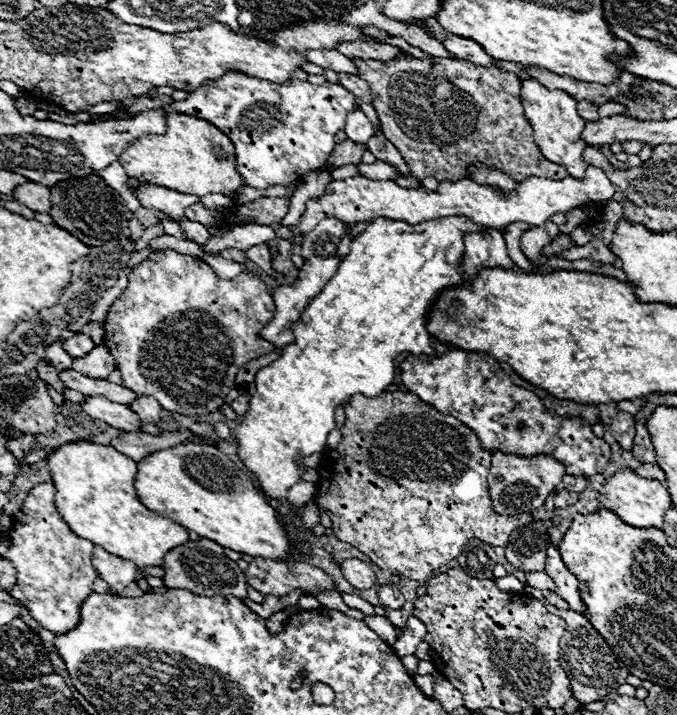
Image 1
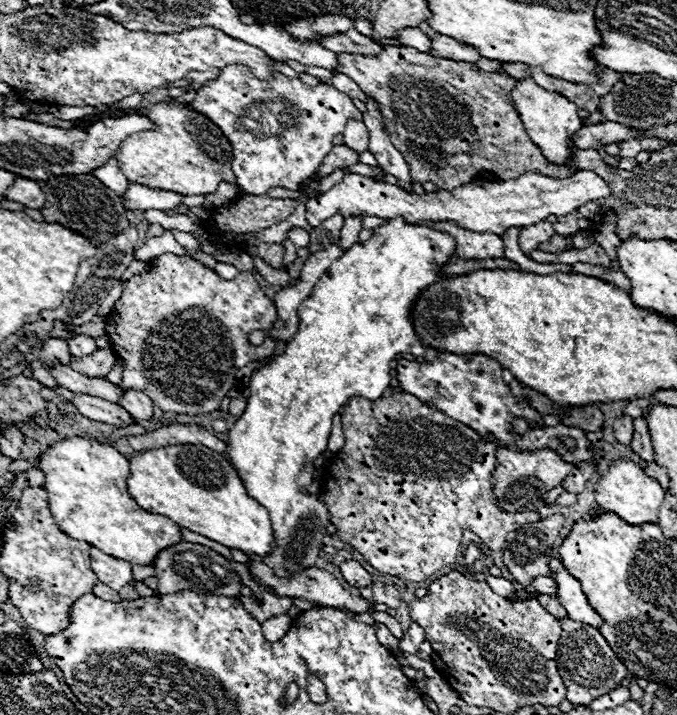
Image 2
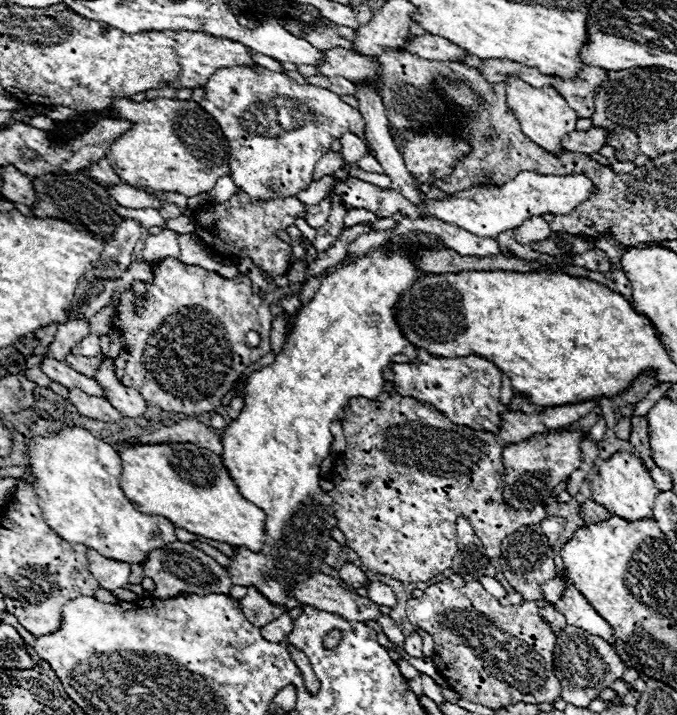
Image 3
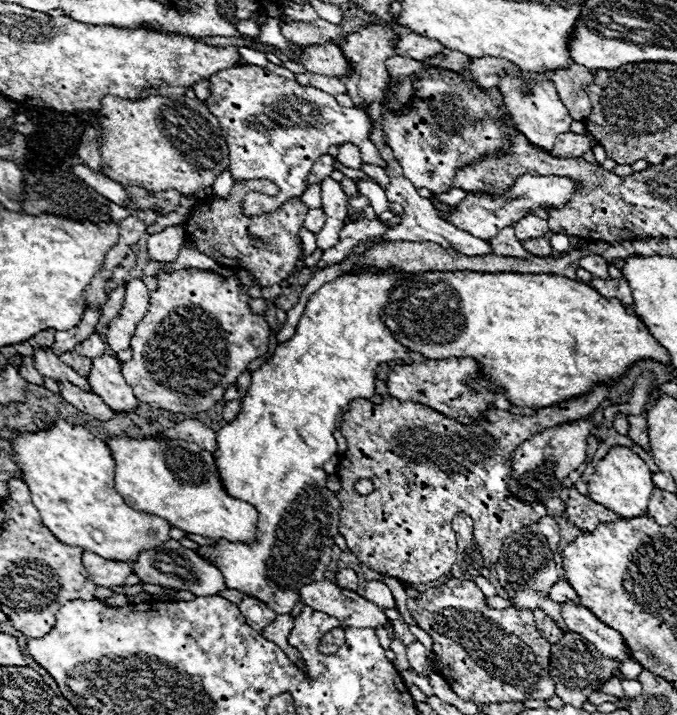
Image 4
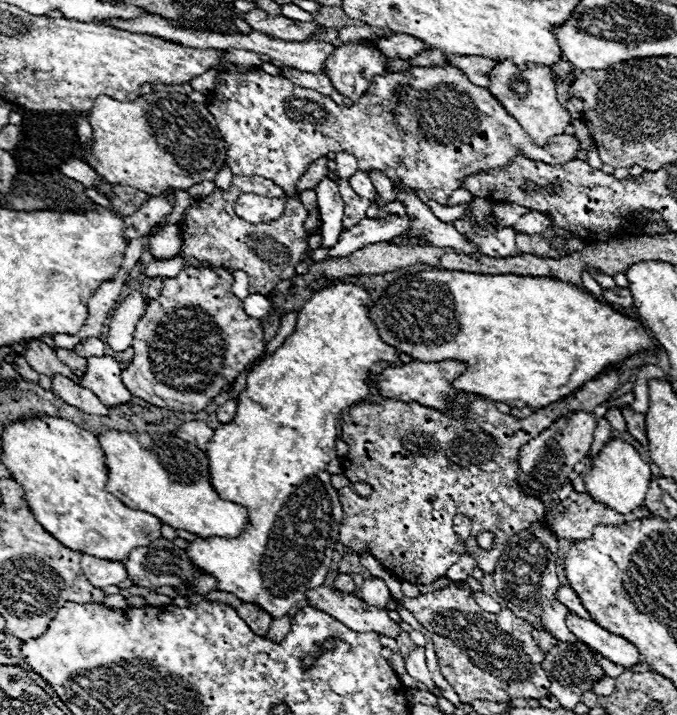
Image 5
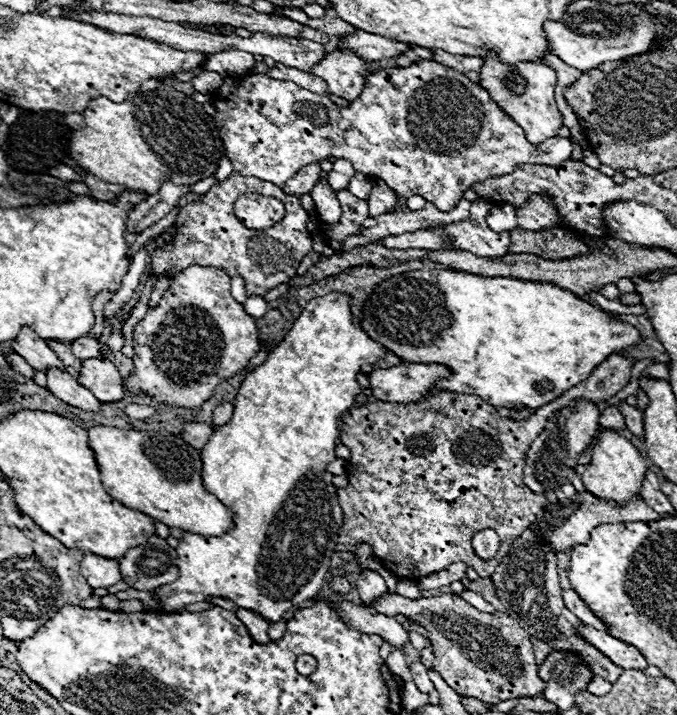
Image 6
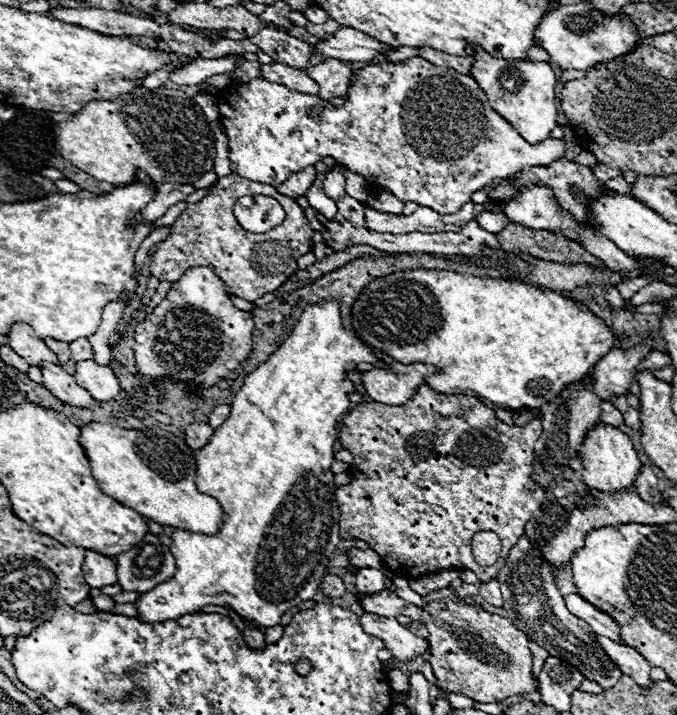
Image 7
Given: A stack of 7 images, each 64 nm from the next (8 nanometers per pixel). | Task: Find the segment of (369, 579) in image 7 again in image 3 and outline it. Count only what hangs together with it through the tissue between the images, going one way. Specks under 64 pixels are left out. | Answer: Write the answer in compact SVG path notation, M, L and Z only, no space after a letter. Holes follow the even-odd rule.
M368 582L366 588L368 588L368 600L376 602L378 606L388 606L388 608L396 606L398 598L390 586L386 586L382 582Z

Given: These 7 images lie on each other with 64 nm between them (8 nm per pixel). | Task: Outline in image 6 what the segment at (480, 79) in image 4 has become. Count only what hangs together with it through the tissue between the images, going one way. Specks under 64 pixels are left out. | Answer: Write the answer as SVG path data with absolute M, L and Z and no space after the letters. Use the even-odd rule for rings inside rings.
M434 50L434 62L450 66L450 68L458 70L460 74L472 78L472 82L480 84L478 72L482 66L482 58L478 58L478 56L452 56L452 54L444 54L444 50Z

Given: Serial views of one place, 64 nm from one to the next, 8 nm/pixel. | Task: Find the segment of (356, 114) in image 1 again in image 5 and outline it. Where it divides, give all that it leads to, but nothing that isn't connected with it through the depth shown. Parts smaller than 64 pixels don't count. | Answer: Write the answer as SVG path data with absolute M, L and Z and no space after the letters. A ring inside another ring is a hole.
M338 154L336 156L336 180L348 180L356 170L358 170L358 166L356 166L356 158L352 158L350 154Z

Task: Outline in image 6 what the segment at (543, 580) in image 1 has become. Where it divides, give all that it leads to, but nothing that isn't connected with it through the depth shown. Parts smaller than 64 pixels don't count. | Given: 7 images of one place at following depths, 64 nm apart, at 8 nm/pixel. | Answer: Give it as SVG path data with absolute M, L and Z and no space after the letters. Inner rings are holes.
M566 590L566 592L562 592L562 598L564 598L564 604L568 606L568 610L572 610L572 614L576 614L584 624L594 626L596 630L608 632L608 626L604 624L604 620L600 620L600 618L586 606L586 602L584 602L574 590Z

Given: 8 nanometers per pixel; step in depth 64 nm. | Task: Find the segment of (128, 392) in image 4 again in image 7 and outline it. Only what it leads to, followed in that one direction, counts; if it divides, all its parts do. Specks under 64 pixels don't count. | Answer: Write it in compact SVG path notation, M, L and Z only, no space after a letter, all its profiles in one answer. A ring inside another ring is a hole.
M94 360L76 362L74 378L94 400L112 400L118 396L118 380L108 366L98 366Z

